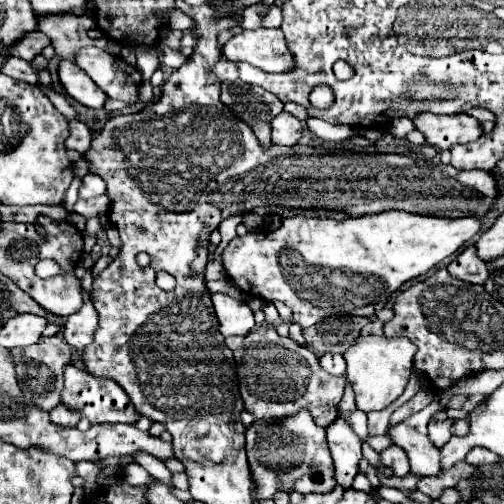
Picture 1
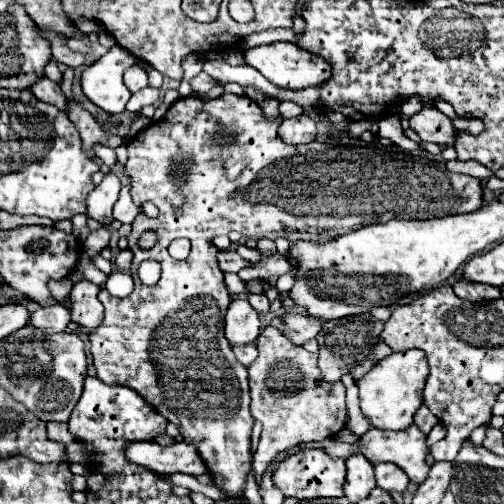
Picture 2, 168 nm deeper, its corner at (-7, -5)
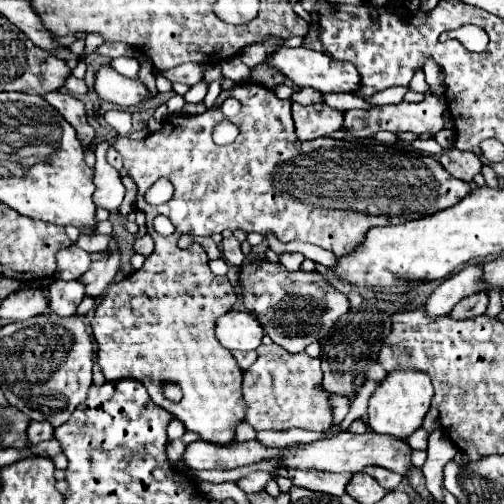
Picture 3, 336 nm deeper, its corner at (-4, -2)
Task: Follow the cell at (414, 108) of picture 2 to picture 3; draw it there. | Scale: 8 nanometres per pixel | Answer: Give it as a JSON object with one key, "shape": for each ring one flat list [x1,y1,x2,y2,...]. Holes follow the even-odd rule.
{"shape":[[418,69,416,75,412,77,412,81,410,81,410,89,418,91,418,93,424,93,424,95,430,93,430,87,428,87,428,83,424,81,424,71,422,71,422,69]]}

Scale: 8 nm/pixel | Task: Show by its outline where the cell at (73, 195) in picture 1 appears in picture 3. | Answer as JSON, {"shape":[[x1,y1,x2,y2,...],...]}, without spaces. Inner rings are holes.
{"shape":[[52,91,52,93,44,95,44,99,76,129,78,141,82,143,82,149,84,149,84,161,88,167,93,169,96,157,94,149,90,149,90,145,96,137,96,131,86,121,86,111,84,111,82,101,70,93,64,93,64,91]]}

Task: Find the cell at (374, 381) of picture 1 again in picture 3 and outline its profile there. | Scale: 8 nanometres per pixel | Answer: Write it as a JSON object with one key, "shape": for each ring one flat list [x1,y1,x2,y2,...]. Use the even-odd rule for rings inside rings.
{"shape":[[394,371,390,373,380,387,370,397,368,405,368,425,376,433,392,435,396,439,408,439,416,429,422,427,424,415,430,409,434,389,430,377,420,371]]}

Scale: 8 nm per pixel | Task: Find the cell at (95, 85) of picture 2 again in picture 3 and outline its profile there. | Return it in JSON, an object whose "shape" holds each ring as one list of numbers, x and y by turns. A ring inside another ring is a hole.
{"shape":[[108,65,96,73,96,93,102,101,116,107,138,107,140,103,152,99,146,85,134,85,128,77,116,73]]}

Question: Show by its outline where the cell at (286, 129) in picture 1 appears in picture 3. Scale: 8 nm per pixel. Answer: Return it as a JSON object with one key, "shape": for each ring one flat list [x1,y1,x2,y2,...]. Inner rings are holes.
{"shape":[[292,103,292,117,296,123,296,137,300,141,312,141,318,137,328,137,342,129,344,113,328,107,326,103,300,105]]}

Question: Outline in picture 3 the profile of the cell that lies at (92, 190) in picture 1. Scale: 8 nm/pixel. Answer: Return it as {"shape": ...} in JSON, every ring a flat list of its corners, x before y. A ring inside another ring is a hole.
{"shape":[[102,141,96,147,96,167,94,167,94,203,108,211,116,211,124,199,124,185,118,171,106,163,106,149,110,145]]}

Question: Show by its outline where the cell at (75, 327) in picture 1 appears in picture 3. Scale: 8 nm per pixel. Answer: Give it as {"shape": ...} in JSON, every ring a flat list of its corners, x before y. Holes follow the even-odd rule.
{"shape":[[116,239,110,241,108,251,110,253,106,257,102,257,100,261,94,261,90,269,80,277,80,281,86,285,86,295,96,299,108,289,108,285,112,283,112,279,120,269,120,247]]}

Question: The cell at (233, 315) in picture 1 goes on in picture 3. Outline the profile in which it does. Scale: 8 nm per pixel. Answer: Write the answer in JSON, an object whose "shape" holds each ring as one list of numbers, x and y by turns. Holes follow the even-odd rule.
{"shape":[[228,311,216,323,216,339,228,351,254,351,262,341,262,327,246,311]]}

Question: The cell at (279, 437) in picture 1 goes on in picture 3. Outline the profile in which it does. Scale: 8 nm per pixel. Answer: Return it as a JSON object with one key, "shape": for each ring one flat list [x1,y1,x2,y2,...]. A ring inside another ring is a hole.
{"shape":[[280,467,276,473,288,477,296,487,306,487,310,491,330,493,338,497,346,493,346,485,352,479,352,475,328,475,322,471,300,471,300,469,288,469,288,467]]}

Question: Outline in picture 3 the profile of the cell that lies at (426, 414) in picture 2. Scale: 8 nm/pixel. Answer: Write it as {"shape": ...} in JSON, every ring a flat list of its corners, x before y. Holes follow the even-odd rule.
{"shape":[[418,429,416,433,412,433,412,435,408,437,408,445,410,445,412,449,420,449,420,451,424,451,426,445,428,445,428,433,426,433,424,429]]}

